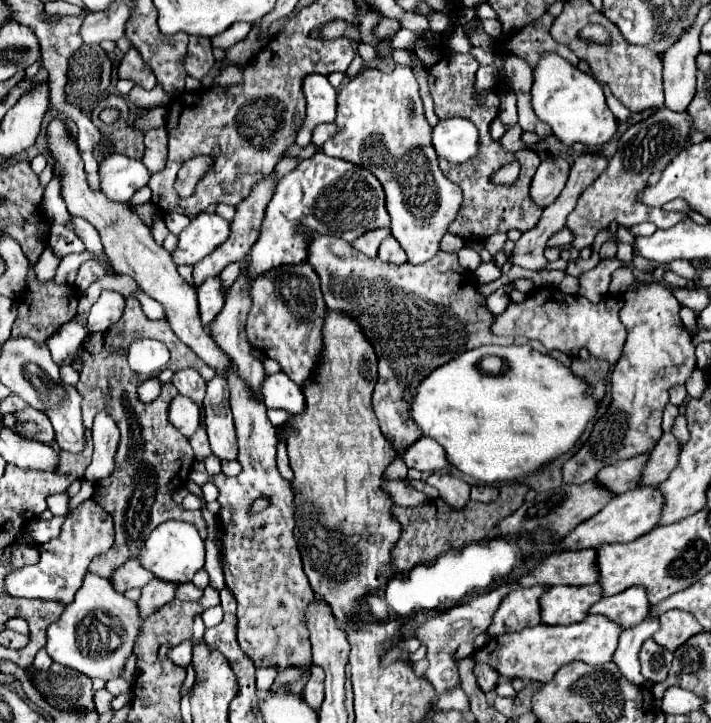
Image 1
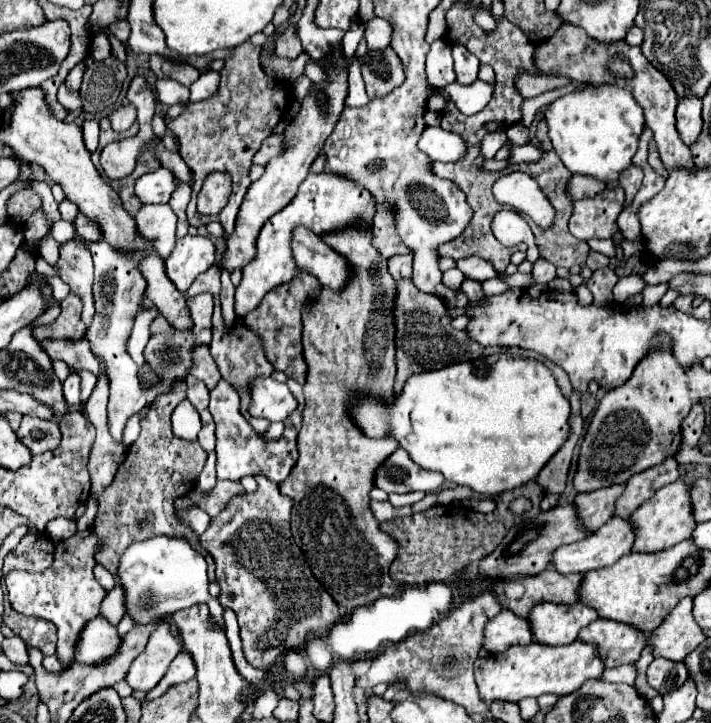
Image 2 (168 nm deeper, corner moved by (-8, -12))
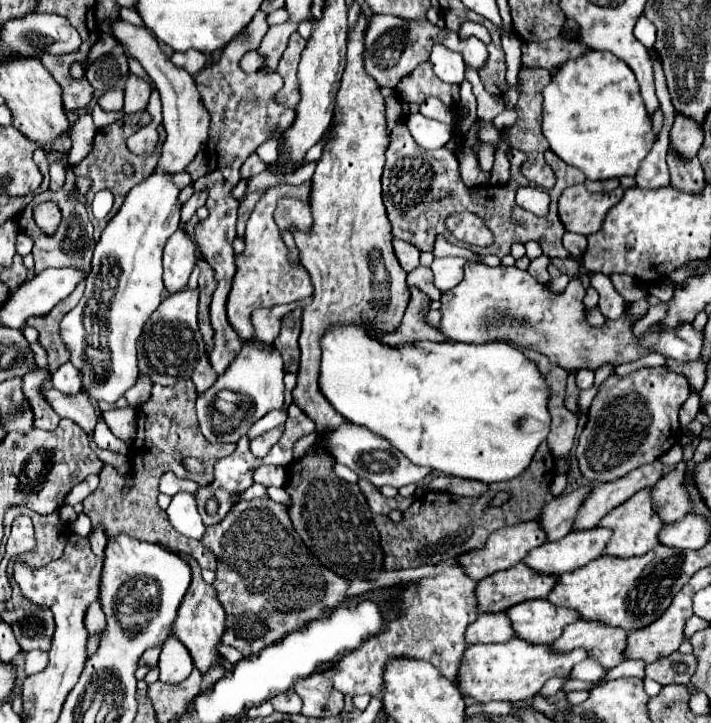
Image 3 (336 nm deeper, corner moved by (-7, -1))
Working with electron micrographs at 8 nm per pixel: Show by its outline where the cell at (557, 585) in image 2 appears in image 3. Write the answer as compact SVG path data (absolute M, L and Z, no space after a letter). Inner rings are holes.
M523 563L493 573L477 583L475 597L479 613L499 613L521 601L545 599L557 577L547 577L531 571Z

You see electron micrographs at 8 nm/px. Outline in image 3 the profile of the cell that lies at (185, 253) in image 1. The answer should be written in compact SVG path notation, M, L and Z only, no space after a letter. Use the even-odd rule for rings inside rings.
M177 231L165 245L163 251L163 281L165 293L173 295L187 287L187 279L197 261L195 243L185 235L185 231Z

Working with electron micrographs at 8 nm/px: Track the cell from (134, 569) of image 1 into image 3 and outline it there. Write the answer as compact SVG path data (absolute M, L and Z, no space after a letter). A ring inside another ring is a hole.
M99 603L89 605L89 609L85 613L85 625L87 625L87 635L89 637L93 637L93 635L97 635L99 631L105 629L105 615L103 615Z

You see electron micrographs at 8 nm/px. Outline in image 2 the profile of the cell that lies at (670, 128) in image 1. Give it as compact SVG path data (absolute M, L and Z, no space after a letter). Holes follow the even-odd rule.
M624 188L604 190L594 198L578 200L570 218L570 232L580 240L612 238L620 232L616 218L624 208L624 200Z

